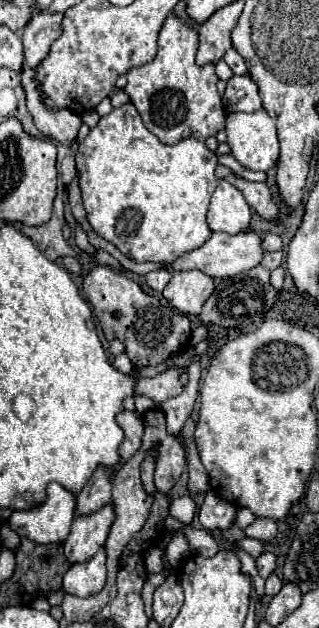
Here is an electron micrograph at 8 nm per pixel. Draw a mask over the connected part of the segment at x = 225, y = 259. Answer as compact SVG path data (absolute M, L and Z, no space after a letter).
M213 232L211 238L203 246L191 250L191 252L185 252L183 256L179 256L179 260L167 264L165 270L179 272L179 270L193 270L195 268L195 270L209 274L211 278L231 278L231 276L237 276L237 274L261 264L261 258L263 258L261 238L255 232L241 232L235 236L223 234L223 232Z

